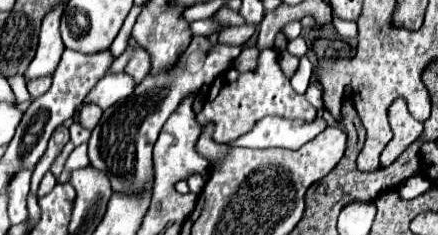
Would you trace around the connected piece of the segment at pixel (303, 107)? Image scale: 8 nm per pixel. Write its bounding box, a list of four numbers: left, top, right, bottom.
[196,49,316,143]

